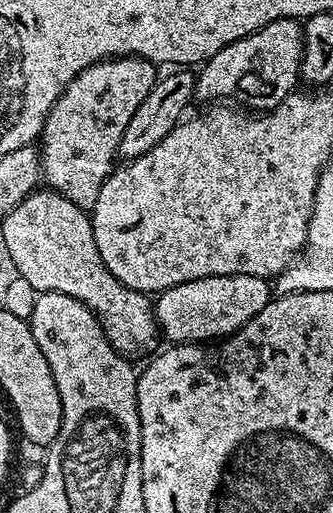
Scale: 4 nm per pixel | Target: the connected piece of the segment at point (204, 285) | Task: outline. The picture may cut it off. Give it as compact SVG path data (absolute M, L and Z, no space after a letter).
M235 274L234 276L206 276L202 280L190 280L169 290L161 290L154 302L156 325L172 344L186 342L211 343L223 340L254 320L262 308L272 301L273 287L269 279Z

